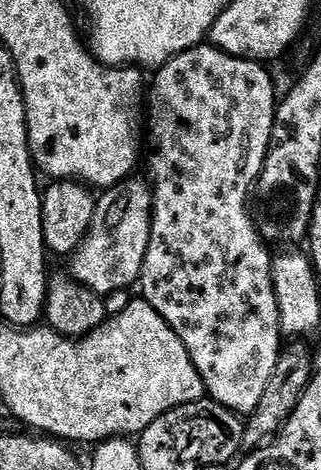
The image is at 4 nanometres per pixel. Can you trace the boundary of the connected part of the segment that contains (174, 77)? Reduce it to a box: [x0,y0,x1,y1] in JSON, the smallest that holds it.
[138,45,282,417]

